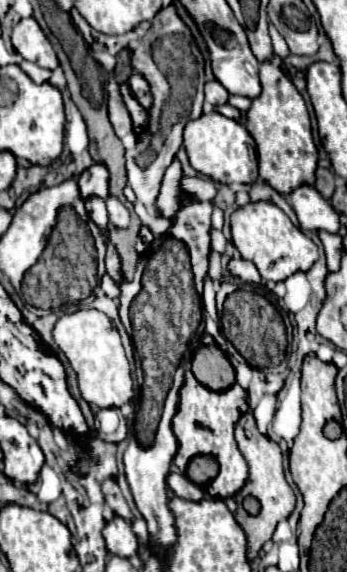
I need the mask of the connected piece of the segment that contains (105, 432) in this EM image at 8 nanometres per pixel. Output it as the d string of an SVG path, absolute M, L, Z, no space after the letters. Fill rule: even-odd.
M116 408L101 409L95 414L98 437L110 443L120 443L129 435L127 421Z

